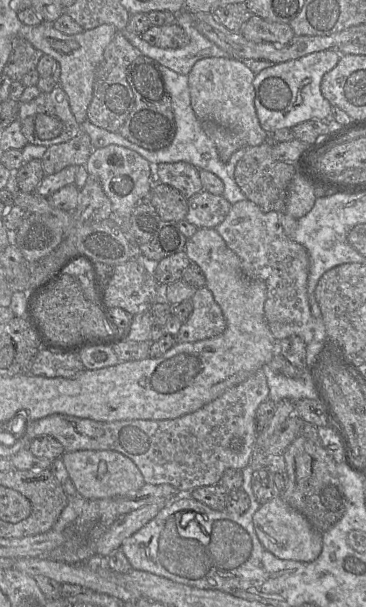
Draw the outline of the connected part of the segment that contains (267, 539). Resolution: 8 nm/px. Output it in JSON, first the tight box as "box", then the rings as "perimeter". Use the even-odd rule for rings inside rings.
{"box":[253,495,322,562],"perimeter":[[[280,495],[261,504],[253,515],[253,525],[264,548],[279,559],[311,562],[322,552],[322,533],[315,530],[307,518],[289,506]]]}

